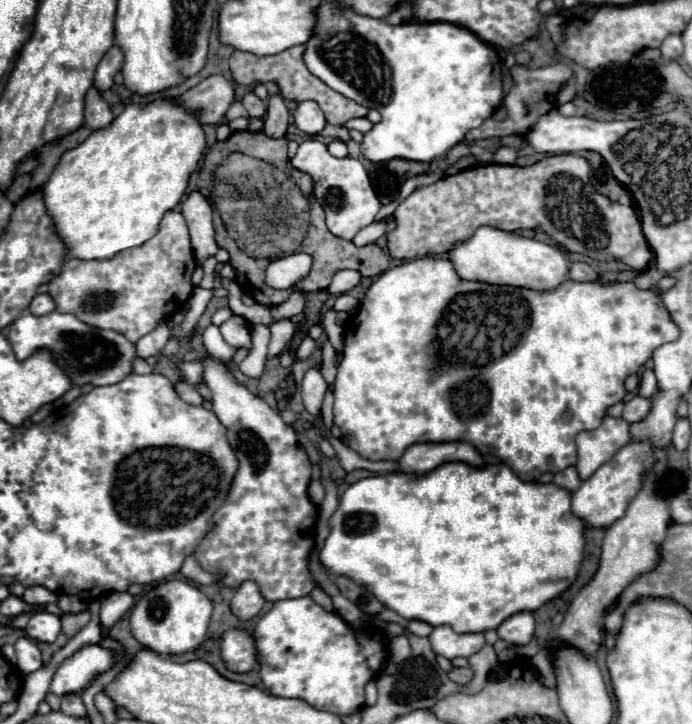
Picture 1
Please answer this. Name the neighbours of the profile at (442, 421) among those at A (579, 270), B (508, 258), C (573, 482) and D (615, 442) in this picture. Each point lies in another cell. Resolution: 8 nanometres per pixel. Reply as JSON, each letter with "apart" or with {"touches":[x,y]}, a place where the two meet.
{"A":{"touches":[582,280]},"B":{"touches":[499,285]},"C":{"touches":[564,469]},"D":{"touches":[583,430]}}

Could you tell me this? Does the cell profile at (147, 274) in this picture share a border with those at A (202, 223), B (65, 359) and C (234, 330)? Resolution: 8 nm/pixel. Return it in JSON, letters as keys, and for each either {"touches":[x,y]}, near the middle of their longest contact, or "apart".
{"A":{"touches":[188,235]},"B":{"touches":[95,326]},"C":"apart"}

